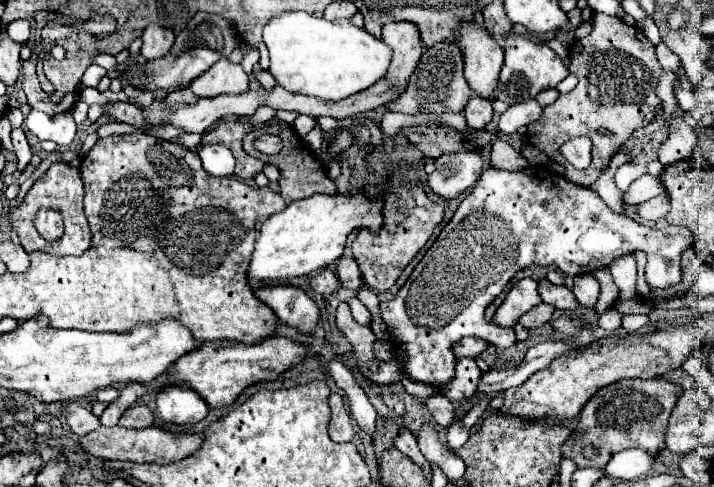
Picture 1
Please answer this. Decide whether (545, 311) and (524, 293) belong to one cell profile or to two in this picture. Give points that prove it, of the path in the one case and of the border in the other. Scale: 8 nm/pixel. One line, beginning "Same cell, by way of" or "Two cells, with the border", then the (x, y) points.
Two cells, with the border (518, 322), (518, 319), (524, 313), (527, 313), (530, 309), (537, 307), (543, 302)

